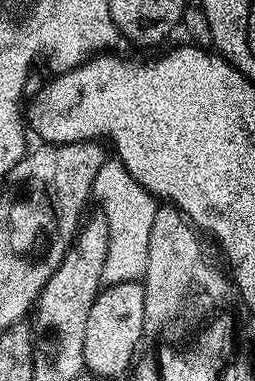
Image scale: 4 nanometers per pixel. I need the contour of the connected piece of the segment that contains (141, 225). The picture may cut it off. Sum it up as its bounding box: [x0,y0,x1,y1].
[94,161,158,285]

